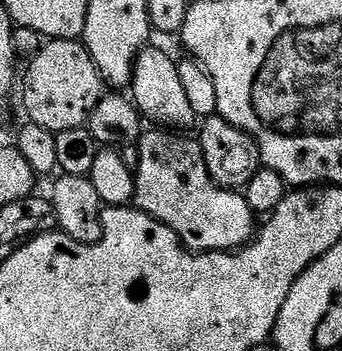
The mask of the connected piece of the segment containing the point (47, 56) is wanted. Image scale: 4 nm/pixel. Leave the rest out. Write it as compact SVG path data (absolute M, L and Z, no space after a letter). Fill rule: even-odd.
M52 39L37 48L36 56L27 65L28 74L22 77L27 120L55 134L87 126L88 117L102 96L100 72L88 48L79 40Z

